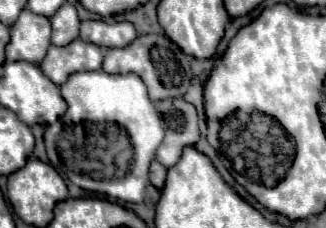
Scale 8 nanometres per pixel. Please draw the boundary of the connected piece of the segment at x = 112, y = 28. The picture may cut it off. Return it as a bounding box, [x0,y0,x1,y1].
[81,21,137,47]

